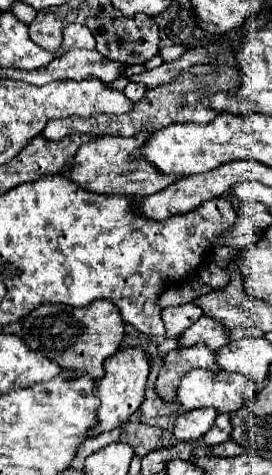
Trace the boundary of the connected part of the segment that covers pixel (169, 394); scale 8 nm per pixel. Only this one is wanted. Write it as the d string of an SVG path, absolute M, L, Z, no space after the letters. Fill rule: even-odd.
M196 343L186 349L180 347L180 349L170 351L164 357L164 365L158 375L156 393L166 401L176 399L176 389L178 389L180 379L186 375L186 371L196 369L196 367L220 371L220 367L216 363L216 353L210 351L204 343Z

